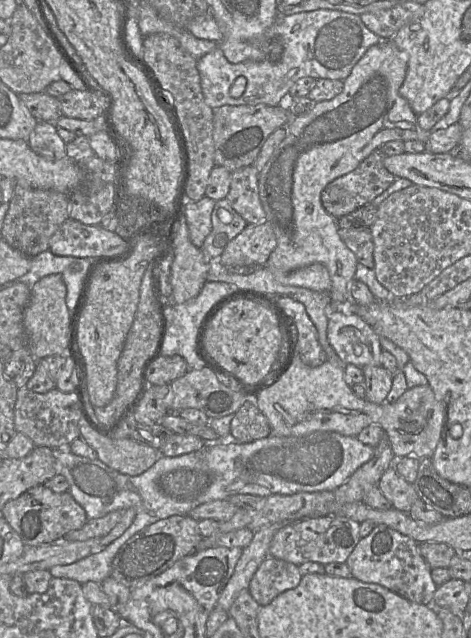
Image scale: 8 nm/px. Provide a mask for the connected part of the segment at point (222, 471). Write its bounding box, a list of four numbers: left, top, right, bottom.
[49,431,375,585]

